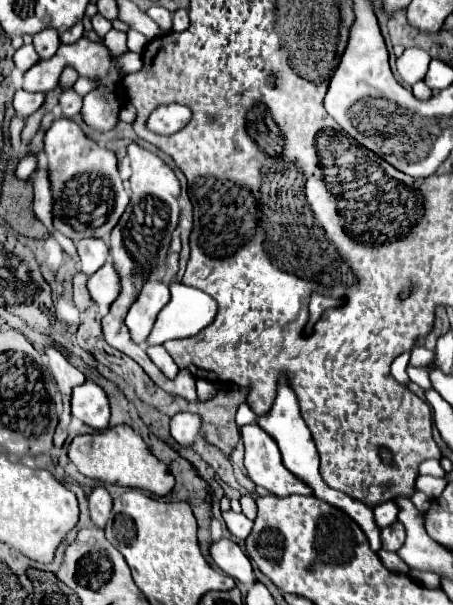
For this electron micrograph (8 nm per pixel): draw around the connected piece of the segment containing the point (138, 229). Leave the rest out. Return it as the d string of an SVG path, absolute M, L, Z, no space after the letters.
M130 143L128 145L128 159L130 159L130 169L132 169L132 177L130 177L130 203L120 219L120 223L114 227L112 231L112 261L114 261L114 269L120 275L120 295L118 299L110 305L110 311L102 317L102 329L104 329L104 339L108 345L116 347L118 351L122 351L124 355L132 357L148 375L150 379L162 387L164 391L170 391L172 395L184 397L188 401L196 401L196 377L190 375L190 371L180 369L176 379L168 379L146 355L146 351L140 345L134 345L130 339L130 333L126 331L124 325L124 317L130 309L130 305L136 301L136 297L140 295L142 285L148 281L148 277L158 269L164 267L166 263L166 251L170 245L170 237L174 233L174 229L178 227L180 221L180 209L178 209L178 195L180 195L180 181L174 175L174 171L154 153L146 151L144 147L140 147L138 143Z

